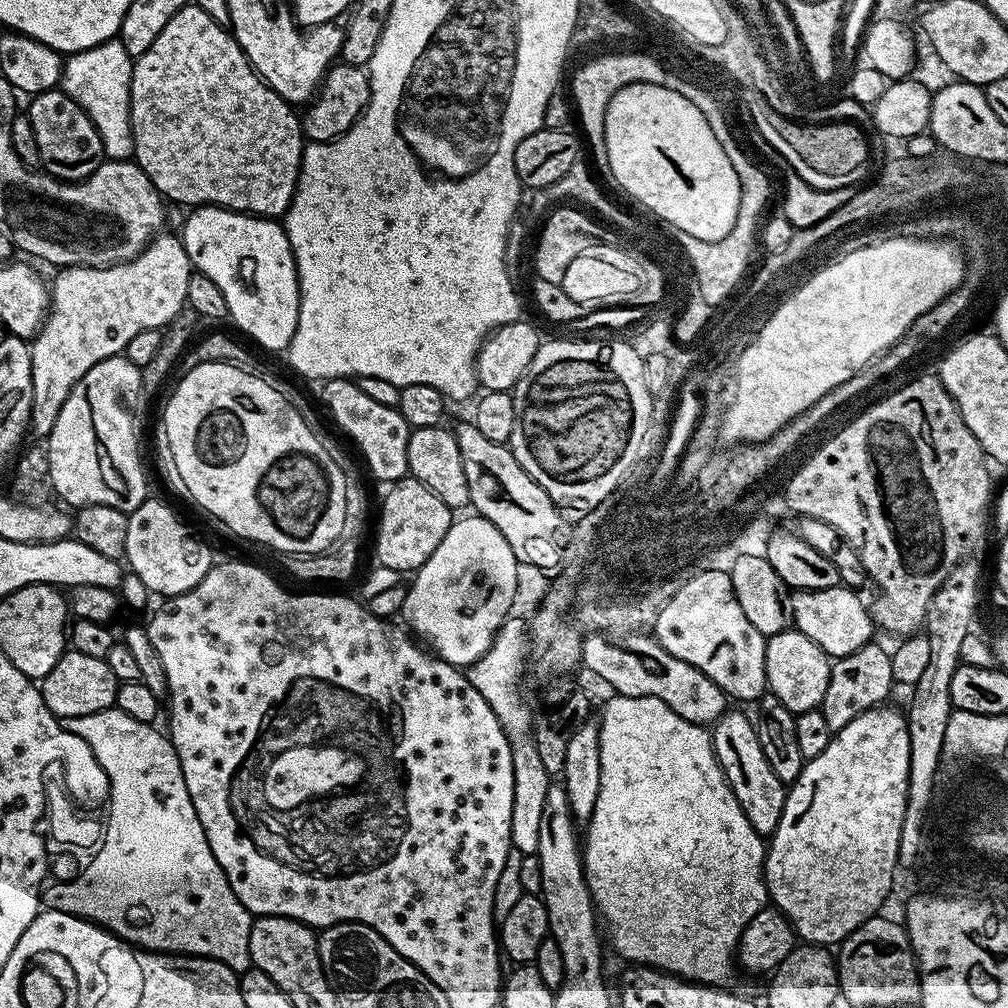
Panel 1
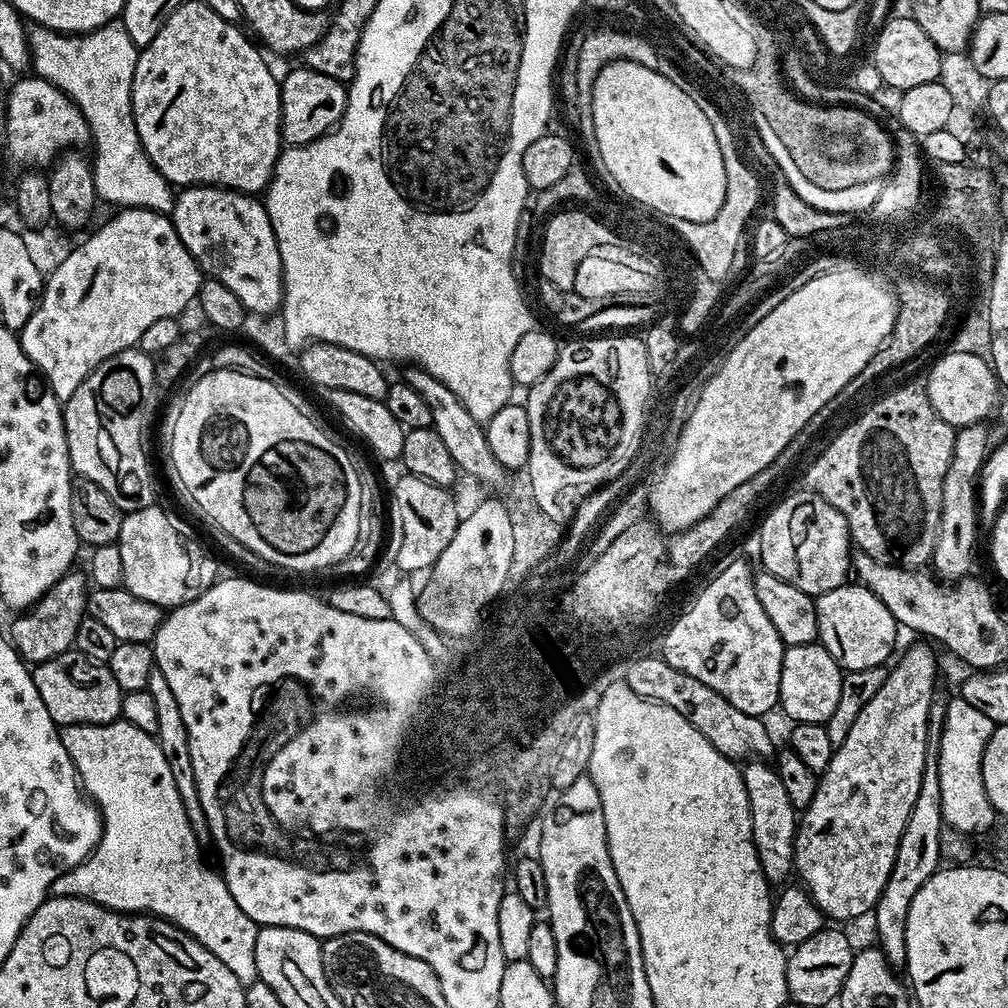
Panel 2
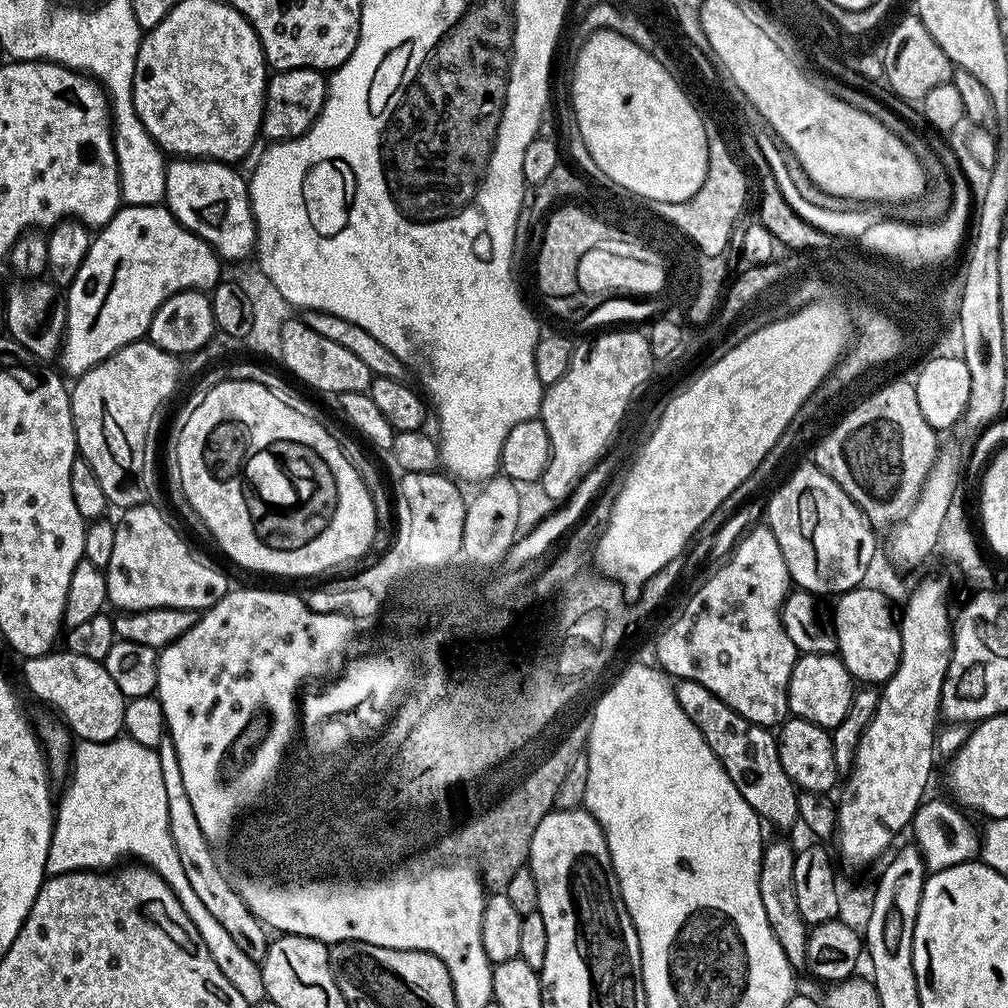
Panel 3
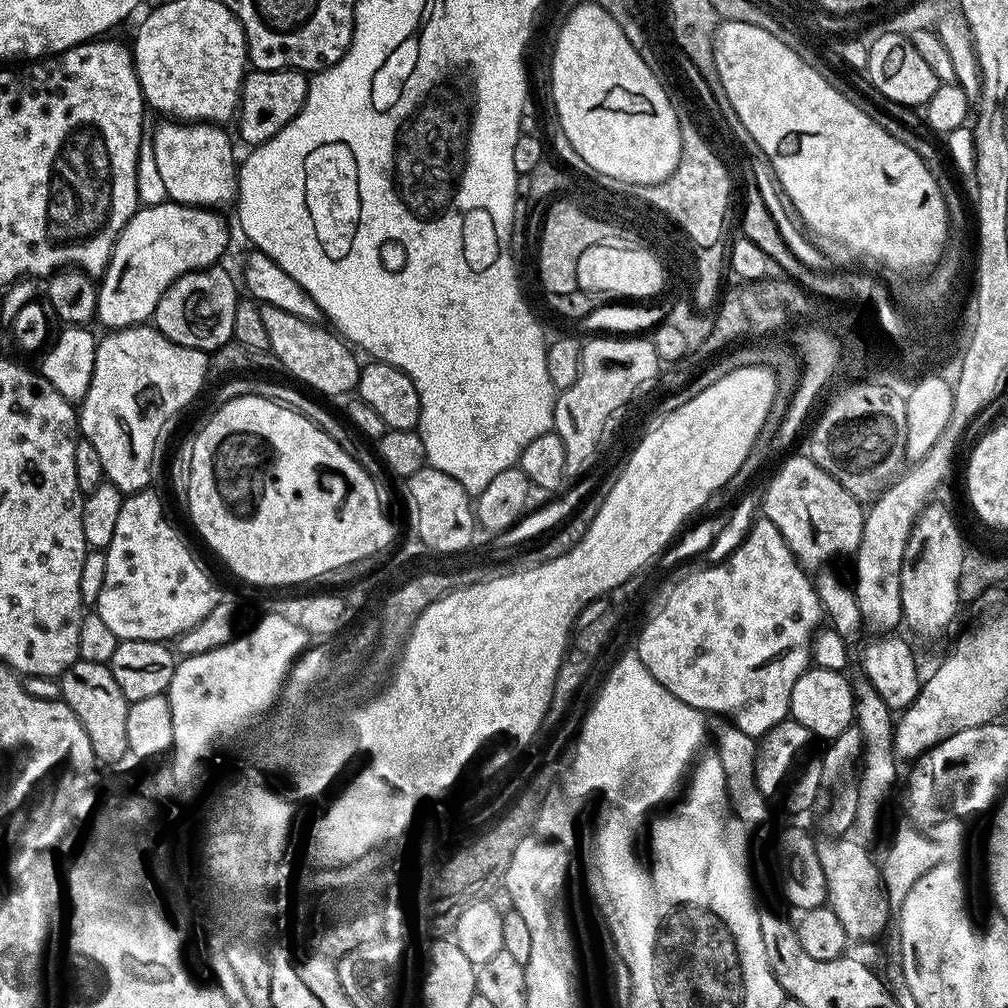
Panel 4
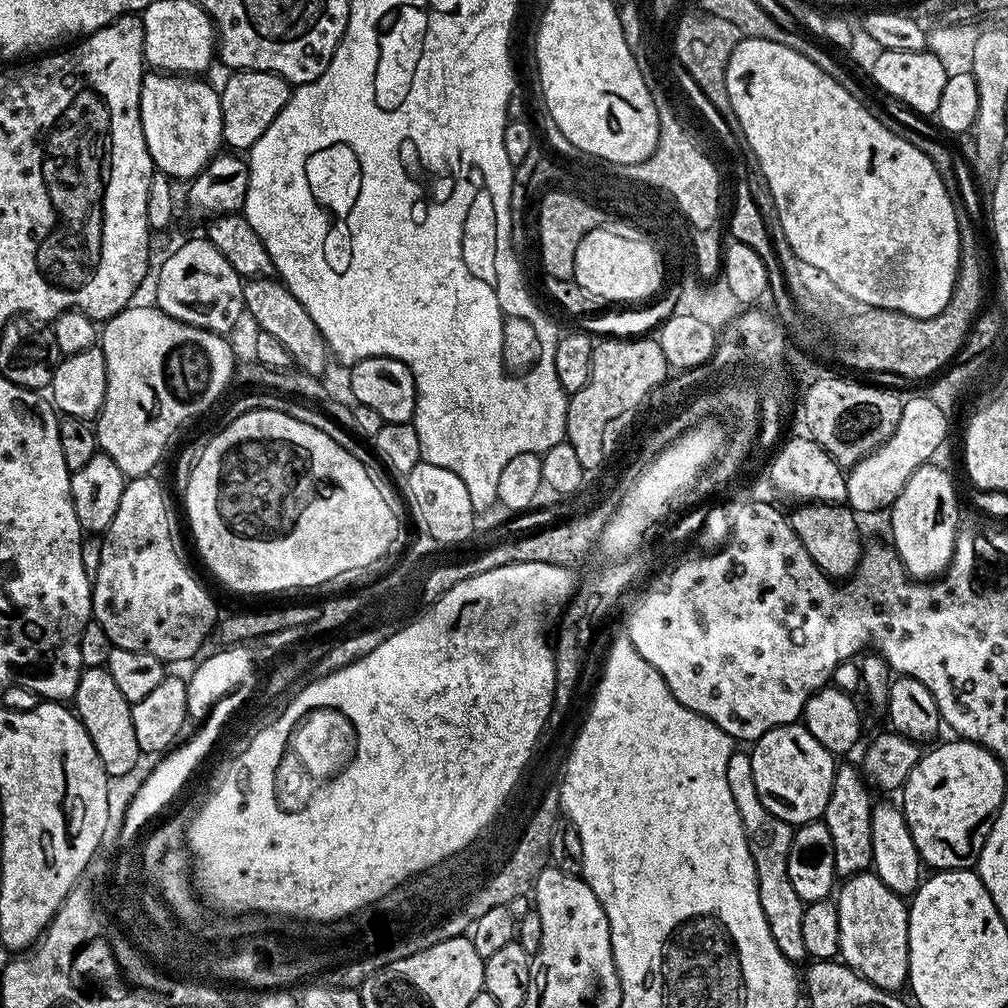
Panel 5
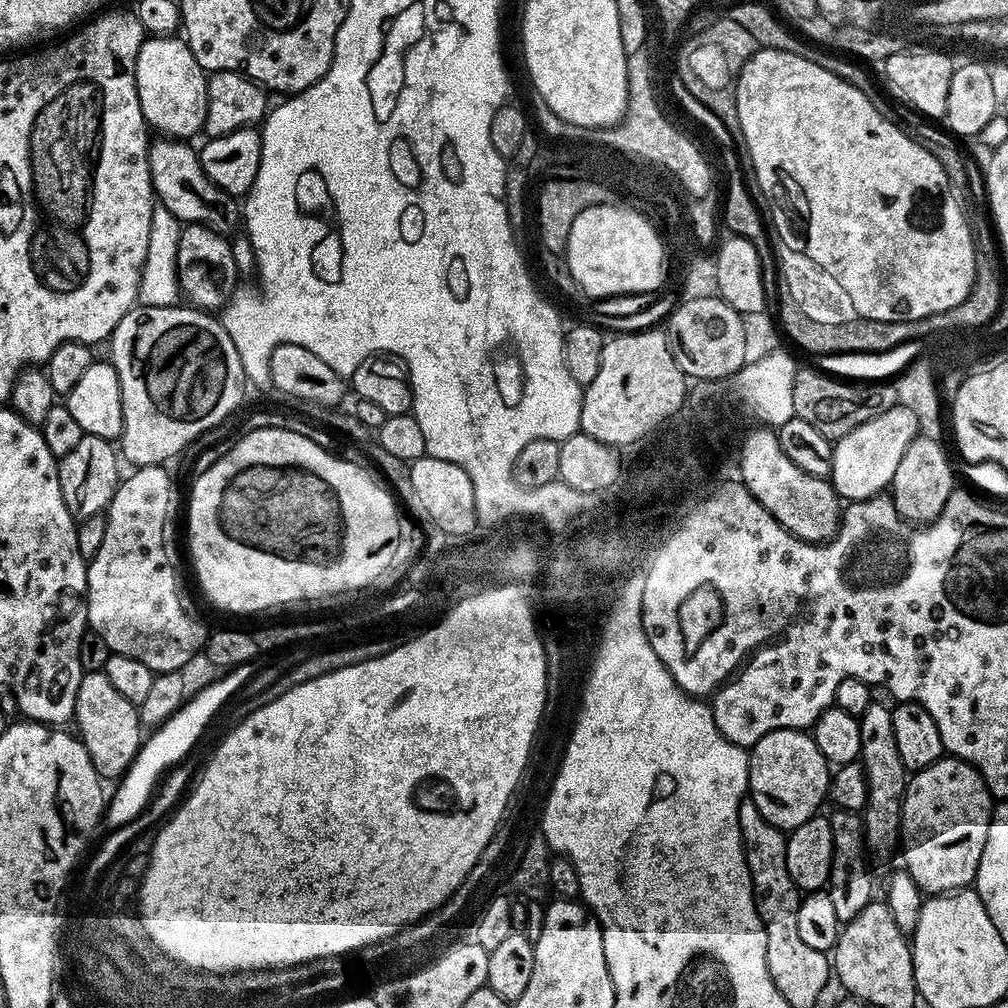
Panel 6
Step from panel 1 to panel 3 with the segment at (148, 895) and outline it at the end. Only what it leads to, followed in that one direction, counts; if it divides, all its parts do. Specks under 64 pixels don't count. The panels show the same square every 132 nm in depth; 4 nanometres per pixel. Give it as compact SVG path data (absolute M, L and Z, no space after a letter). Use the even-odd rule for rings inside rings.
M127 734L121 735L119 738L110 742L90 742L89 740L79 741L75 745L74 751L70 757L70 775L67 777L68 789L64 792L64 797L59 797L58 807L54 812L54 827L52 830L52 842L48 851L48 861L46 862L45 877L61 876L62 874L70 874L71 872L90 872L93 870L112 870L117 867L127 856L133 856L133 861L139 862L141 865L147 866L152 871L157 872L162 879L170 886L170 890L178 898L178 902L182 902L182 906L186 910L186 914L190 918L190 922L194 922L194 926L202 934L202 942L206 942L206 950L210 950L210 954L214 958L214 962L218 962L218 966L222 970L222 974L226 974L226 978L230 978L230 982L240 991L242 998L246 998L246 1002L250 1006L258 1006L265 1000L264 983L262 982L262 974L260 973L260 964L255 960L246 958L246 954L242 954L242 950L238 947L238 942L234 942L234 938L230 938L230 934L226 932L226 926L222 926L218 922L218 918L214 918L214 914L210 914L210 910L206 910L206 906L202 904L198 894L194 894L193 887L190 886L189 879L186 878L186 870L182 870L182 858L178 858L178 850L174 846L174 838L170 838L170 814L166 814L166 789L162 783L162 766L158 763L158 751L155 748L147 748L142 746L142 742L134 742Z

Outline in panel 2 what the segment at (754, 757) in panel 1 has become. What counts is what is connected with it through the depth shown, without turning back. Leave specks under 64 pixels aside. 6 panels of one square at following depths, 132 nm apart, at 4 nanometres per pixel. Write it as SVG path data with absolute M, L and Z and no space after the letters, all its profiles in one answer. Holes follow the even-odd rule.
M756 758L743 765L746 798L750 802L750 822L752 823L752 841L758 854L762 874L769 885L780 886L794 872L796 863L796 829L798 827L798 809L790 802L786 789L782 787L782 778L778 778L775 767L763 759Z

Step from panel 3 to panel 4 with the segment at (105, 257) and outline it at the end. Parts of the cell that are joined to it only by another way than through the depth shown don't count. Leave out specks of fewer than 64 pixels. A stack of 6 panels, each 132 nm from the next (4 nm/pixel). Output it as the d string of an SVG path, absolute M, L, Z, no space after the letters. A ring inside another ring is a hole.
M165 202L137 207L136 212L126 222L126 226L116 239L112 257L103 276L99 277L96 290L96 320L105 324L105 329L133 328L136 324L151 321L156 315L156 307L166 294L168 287L182 274L197 272L203 268L219 265L226 250L228 223L220 217L219 211L211 208L193 208L190 204Z

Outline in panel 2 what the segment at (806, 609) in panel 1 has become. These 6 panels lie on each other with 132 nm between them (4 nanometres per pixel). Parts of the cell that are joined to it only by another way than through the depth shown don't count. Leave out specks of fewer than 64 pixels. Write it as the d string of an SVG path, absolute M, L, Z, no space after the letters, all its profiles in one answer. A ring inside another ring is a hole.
M845 582L842 586L815 597L815 601L819 643L840 663L844 672L870 670L889 663L888 655L896 648L898 623L881 598L876 597L860 582Z

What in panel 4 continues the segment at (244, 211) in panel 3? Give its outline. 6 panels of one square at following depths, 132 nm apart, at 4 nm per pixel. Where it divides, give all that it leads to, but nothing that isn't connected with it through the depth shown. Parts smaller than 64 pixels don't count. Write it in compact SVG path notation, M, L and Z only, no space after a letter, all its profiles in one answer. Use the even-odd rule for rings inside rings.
M171 118L165 119L164 124L160 124L156 128L156 133L151 133L150 143L154 150L154 158L157 161L158 171L162 178L163 184L166 186L166 194L168 200L177 204L190 204L193 208L211 208L213 210L219 209L219 204L231 205L236 198L236 189L238 187L238 156L236 160L236 152L232 149L232 140L224 133L225 129L218 124L205 124L203 122L177 122Z

